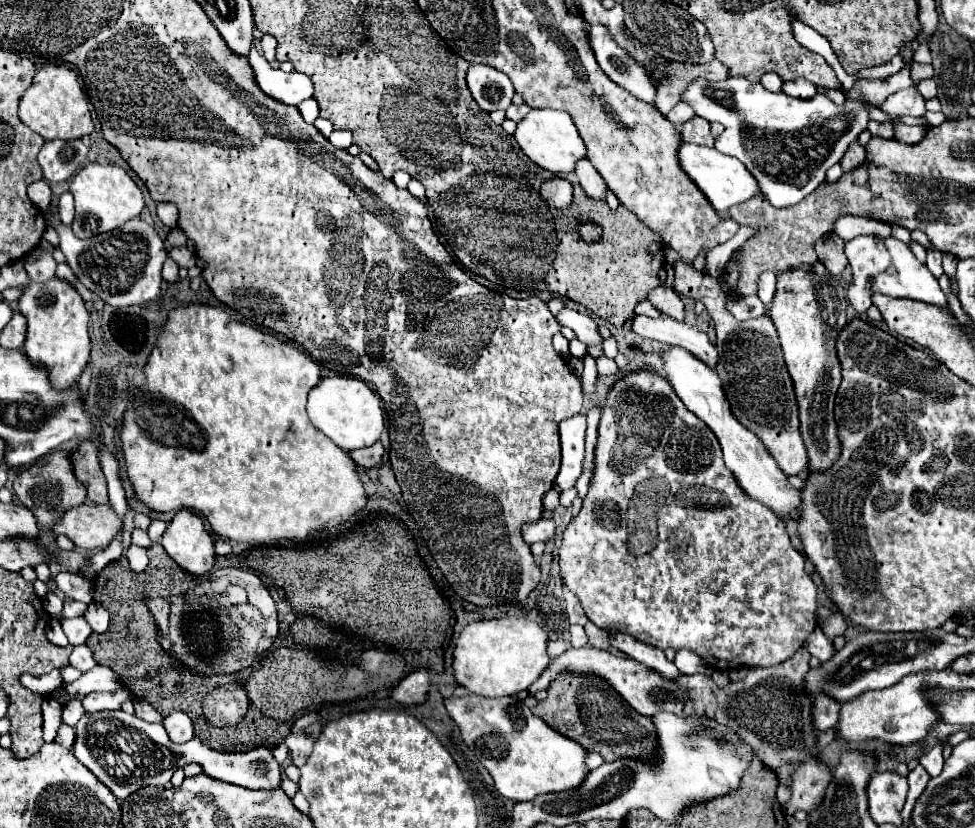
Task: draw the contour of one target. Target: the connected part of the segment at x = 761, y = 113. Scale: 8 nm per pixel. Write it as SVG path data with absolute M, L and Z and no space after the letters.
M729 77L719 83L697 79L683 93L683 101L687 101L699 117L725 125L725 133L717 137L715 149L725 155L737 157L747 169L751 169L753 177L759 181L763 195L767 195L769 203L777 209L793 207L809 193L813 193L825 181L827 169L841 161L849 143L859 137L859 133L867 127L869 121L863 101L847 99L845 107L837 107L821 93L817 93L813 99L795 99L787 97L785 93L771 93L763 89L761 83L753 85L743 77Z

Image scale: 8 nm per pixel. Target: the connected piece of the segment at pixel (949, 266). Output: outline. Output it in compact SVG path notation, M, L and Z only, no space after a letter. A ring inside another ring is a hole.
M943 253L943 271L945 271L945 275L947 275L947 277L951 277L951 279L953 279L953 291L955 291L955 295L957 295L957 283L955 283L955 265L957 265L957 259L955 259L953 255L949 255L949 253Z

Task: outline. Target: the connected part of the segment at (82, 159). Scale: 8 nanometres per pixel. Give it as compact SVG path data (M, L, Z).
M81 139L71 141L45 141L37 161L43 169L43 177L51 183L69 181L85 163L87 163L89 149L83 145Z

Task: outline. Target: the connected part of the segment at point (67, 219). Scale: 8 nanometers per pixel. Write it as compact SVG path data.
M67 191L67 193L63 193L59 197L59 215L61 215L63 225L71 225L73 223L75 203L73 203L73 197L71 197L71 191Z

